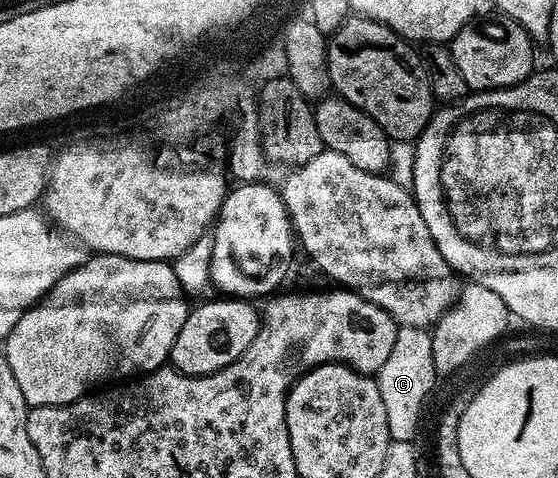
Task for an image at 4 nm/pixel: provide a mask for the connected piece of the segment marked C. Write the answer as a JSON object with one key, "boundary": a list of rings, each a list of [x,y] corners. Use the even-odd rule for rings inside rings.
{"boundary":[[[399,326],[396,342],[375,378],[378,390],[381,391],[381,399],[384,400],[391,440],[414,442],[425,399],[437,380],[431,333],[427,329]]]}

